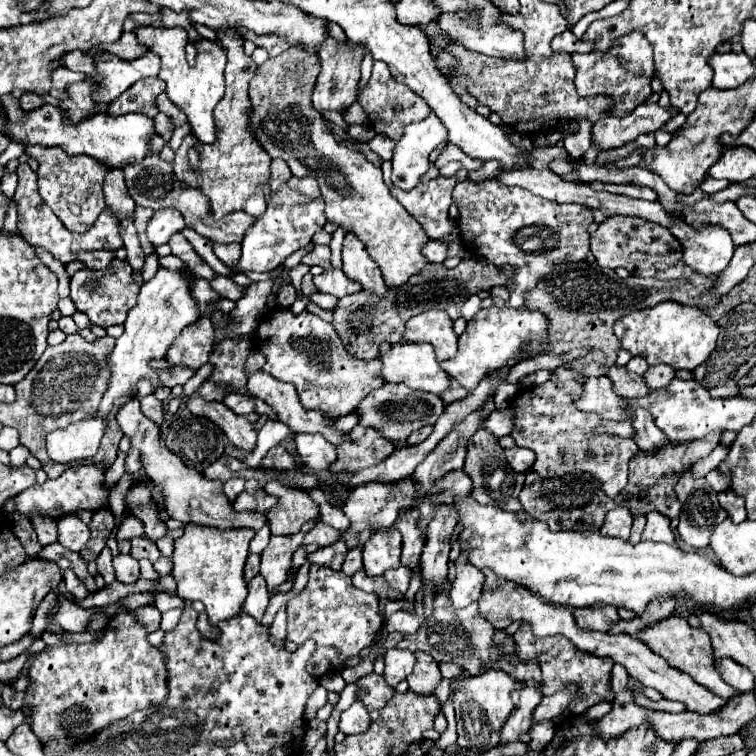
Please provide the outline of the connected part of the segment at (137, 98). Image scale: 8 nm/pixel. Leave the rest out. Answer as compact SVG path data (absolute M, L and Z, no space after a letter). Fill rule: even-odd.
M145 78L139 80L137 84L133 84L133 88L129 88L127 92L123 92L115 102L109 104L107 114L111 116L123 116L123 114L145 114L149 118L157 116L157 106L155 106L155 98L165 92L165 82L161 78ZM125 104L129 104L129 108L125 108Z

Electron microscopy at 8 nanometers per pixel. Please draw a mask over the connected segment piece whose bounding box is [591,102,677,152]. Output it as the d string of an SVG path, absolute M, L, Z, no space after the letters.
M645 102L621 120L615 116L603 118L591 128L591 146L597 146L599 152L607 152L611 148L635 142L641 134L657 132L671 118L669 114L677 114L677 108L669 108L667 112L655 102Z

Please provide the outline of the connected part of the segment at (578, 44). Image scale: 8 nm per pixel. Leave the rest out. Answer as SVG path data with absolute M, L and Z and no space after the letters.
M569 28L563 34L557 34L551 46L555 52L593 52L595 50L595 42L577 40Z

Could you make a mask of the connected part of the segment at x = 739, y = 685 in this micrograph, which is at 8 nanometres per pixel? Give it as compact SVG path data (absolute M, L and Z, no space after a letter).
M719 658L715 662L715 668L721 674L721 678L729 686L733 686L737 692L743 694L743 692L749 692L753 688L753 674L745 666L737 664L735 660L731 660L731 658Z

